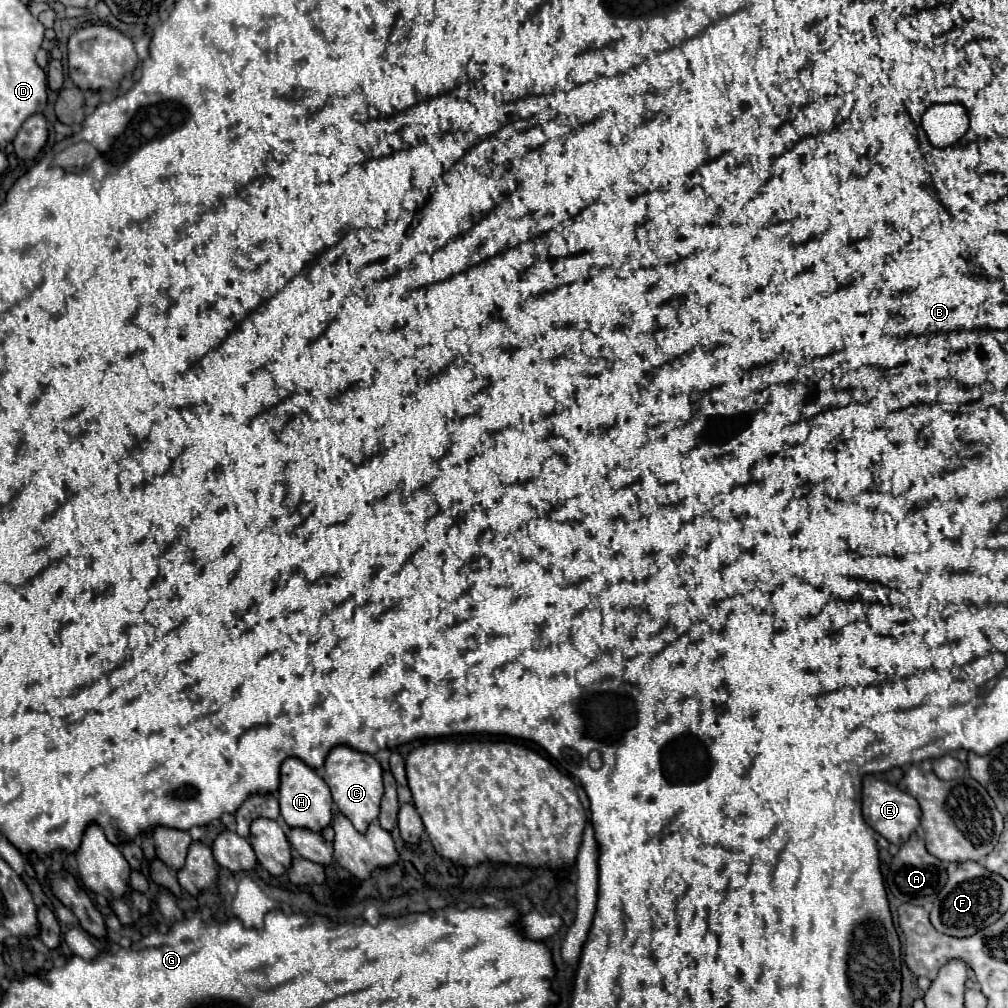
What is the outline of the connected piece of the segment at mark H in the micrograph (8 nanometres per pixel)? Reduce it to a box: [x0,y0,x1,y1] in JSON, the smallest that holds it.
[278,757,334,833]

